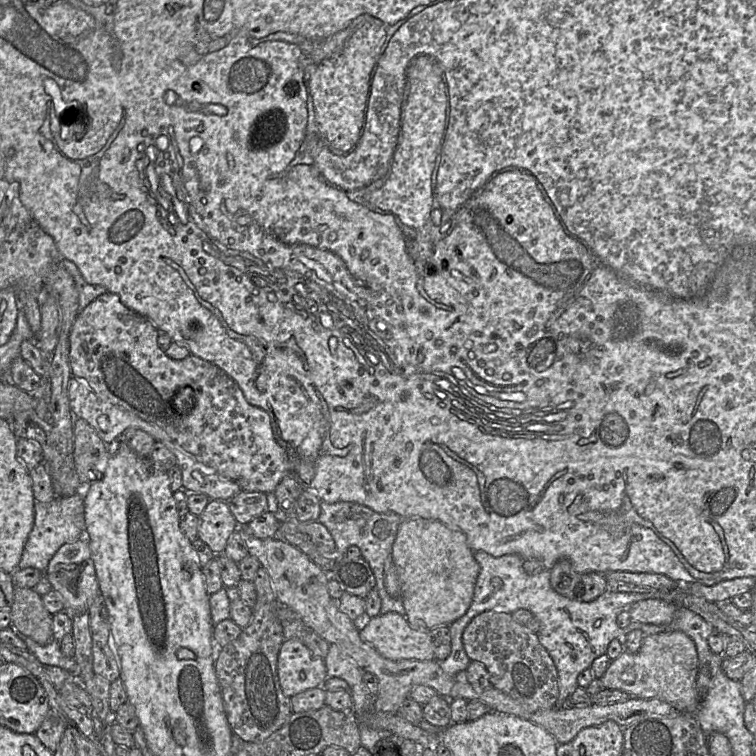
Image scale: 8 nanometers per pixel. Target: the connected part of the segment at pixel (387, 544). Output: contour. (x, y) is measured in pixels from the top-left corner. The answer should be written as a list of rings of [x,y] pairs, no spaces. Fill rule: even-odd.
[[[321,501],[318,521],[331,533],[336,544],[336,555],[346,553],[348,547],[355,545],[360,548],[361,556],[368,562],[376,579],[375,588],[381,599],[380,614],[397,612],[405,616],[406,611],[400,598],[388,594],[384,583],[384,565],[389,556],[392,556],[392,547],[399,526],[405,517],[395,513],[378,513],[371,508],[353,502],[327,503]]]

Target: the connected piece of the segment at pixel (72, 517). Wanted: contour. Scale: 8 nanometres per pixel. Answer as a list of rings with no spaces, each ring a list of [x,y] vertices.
[[[86,489],[72,496],[55,497],[52,501],[34,501],[34,525],[25,543],[18,569],[36,568],[45,575],[49,561],[62,545],[85,537],[84,498]]]

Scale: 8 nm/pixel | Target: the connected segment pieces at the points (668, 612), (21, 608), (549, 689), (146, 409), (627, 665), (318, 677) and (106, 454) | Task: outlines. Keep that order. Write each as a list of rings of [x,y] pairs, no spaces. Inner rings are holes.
[[[651,598],[634,603],[629,613],[633,622],[664,625],[672,621],[678,607],[668,600]]]
[[[14,587],[14,599],[10,607],[10,627],[38,644],[46,645],[53,639],[52,615],[44,607],[41,597],[31,588]]]
[[[485,611],[476,615],[466,626],[462,635],[464,650],[471,661],[482,663],[492,686],[520,703],[550,709],[558,706],[559,679],[555,664],[547,650],[540,643],[538,634],[515,621],[511,614]]]
[[[107,291],[106,293],[98,296],[95,300],[93,300],[85,309],[79,311],[79,314],[73,323],[69,338],[69,363],[72,376],[75,376],[85,382],[102,398],[107,398],[113,404],[129,411],[138,418],[156,424],[162,428],[178,445],[179,450],[183,454],[187,455],[191,460],[195,462],[211,467],[219,475],[233,480],[238,484],[242,491],[259,491],[264,493],[274,492],[280,480],[286,474],[291,473],[288,455],[284,448],[276,441],[274,437],[271,420],[268,413],[263,409],[248,403],[237,383],[218,366],[192,354],[189,354],[182,360],[171,359],[166,355],[165,351],[159,347],[157,340],[158,328],[153,323],[125,306],[117,294]],[[185,386],[189,386],[193,389],[195,394],[195,405],[188,413],[179,414],[173,409],[171,401],[175,393],[180,388]]]
[[[682,631],[660,632],[645,636],[636,653],[623,651],[612,660],[601,677],[604,688],[621,690],[631,697],[659,699],[683,714],[693,714],[700,705],[697,689],[699,660],[694,641]]]
[[[300,640],[282,643],[277,660],[277,674],[285,696],[320,687],[328,677],[324,659],[315,656]]]
[[[75,418],[73,425],[75,469],[82,485],[90,485],[100,480],[107,468],[110,458],[110,446],[97,434],[96,430],[82,418]]]

